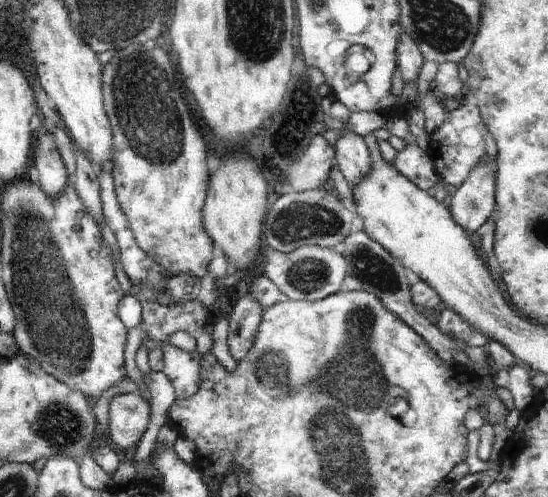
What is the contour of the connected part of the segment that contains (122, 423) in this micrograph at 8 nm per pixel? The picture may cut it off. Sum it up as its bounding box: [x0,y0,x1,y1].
[109,393,151,456]

